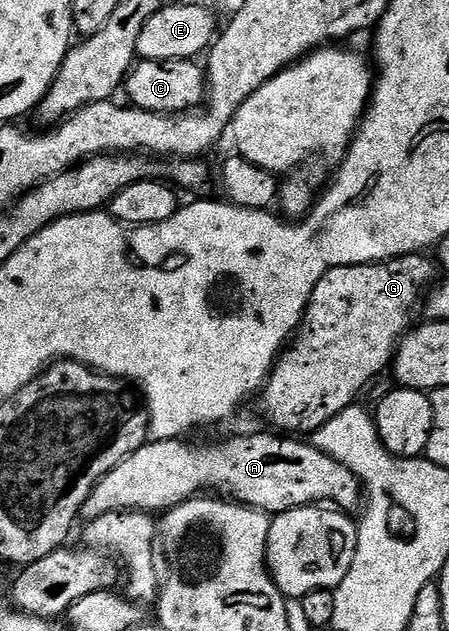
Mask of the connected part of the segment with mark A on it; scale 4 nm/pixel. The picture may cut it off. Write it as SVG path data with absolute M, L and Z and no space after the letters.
M274 432L271 433L255 433L252 437L235 437L232 441L221 442L220 445L186 445L186 440L183 439L176 439L173 441L148 440L146 445L142 445L136 453L126 457L120 465L113 467L113 471L109 471L109 475L105 475L94 487L92 487L89 499L85 499L85 503L83 504L83 511L81 514L82 520L88 523L106 513L121 513L124 511L156 511L155 509L159 509L158 511L166 511L175 505L185 503L190 497L200 496L201 491L210 491L215 495L226 495L230 500L238 501L241 505L252 505L254 509L260 509L263 513L268 515L278 515L281 513L288 513L294 509L304 509L307 505L319 507L324 503L330 503L334 508L348 515L355 515L360 512L365 497L361 492L359 480L353 475L353 471L349 471L349 467L337 463L337 459L333 459L330 453L322 453L313 443L307 442L306 445L306 443L303 442L306 440L296 439L291 435L276 435Z

